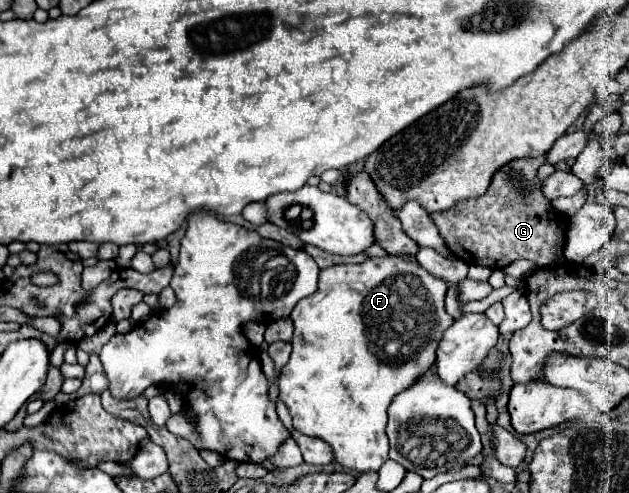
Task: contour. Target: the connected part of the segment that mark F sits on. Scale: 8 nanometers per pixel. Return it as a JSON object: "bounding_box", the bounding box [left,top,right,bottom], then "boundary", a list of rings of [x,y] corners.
{"bounding_box":[280,254,454,472],"boundary":[[[396,254],[320,270],[318,290],[292,310],[292,354],[280,374],[280,400],[288,406],[298,432],[316,436],[332,448],[334,464],[368,472],[380,470],[388,460],[388,406],[396,394],[410,388],[434,364],[438,342],[454,322],[444,310],[446,290],[446,282],[424,270],[414,256]]]}

